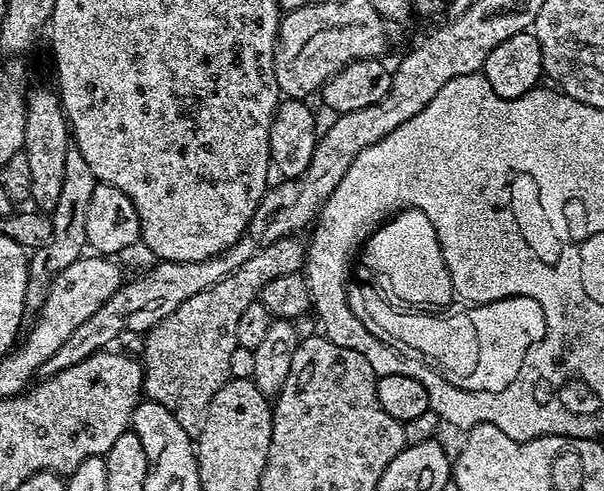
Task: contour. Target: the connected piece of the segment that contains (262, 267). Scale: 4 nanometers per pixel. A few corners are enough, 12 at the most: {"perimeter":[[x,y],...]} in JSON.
{"perimeter":[[262,248],[143,336],[143,394],[192,435],[231,380],[237,322],[305,266]]}

